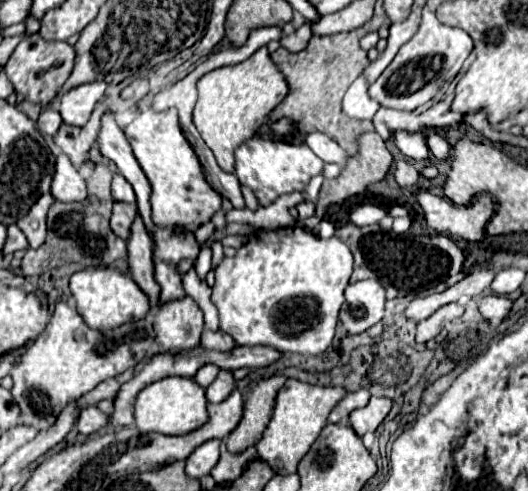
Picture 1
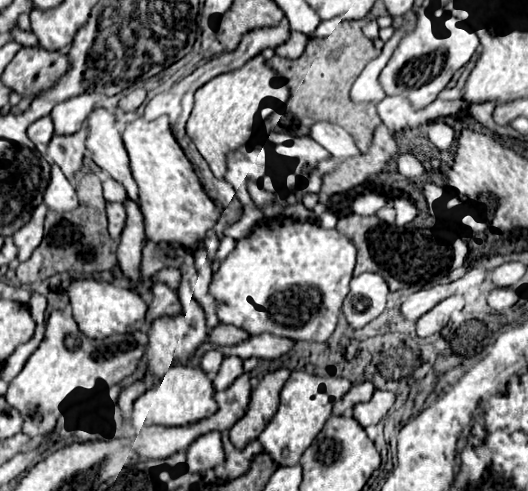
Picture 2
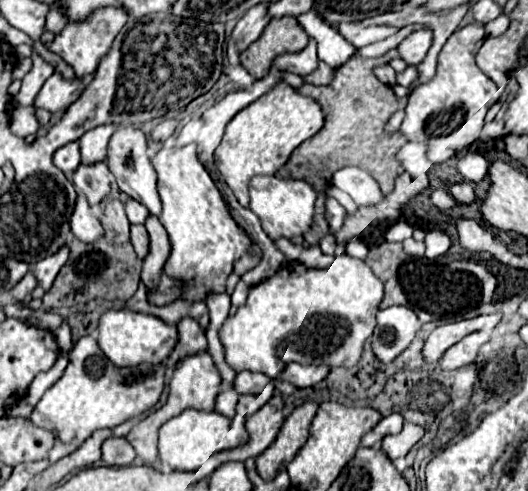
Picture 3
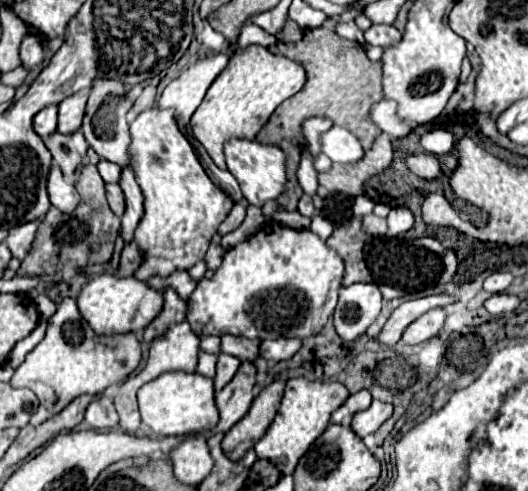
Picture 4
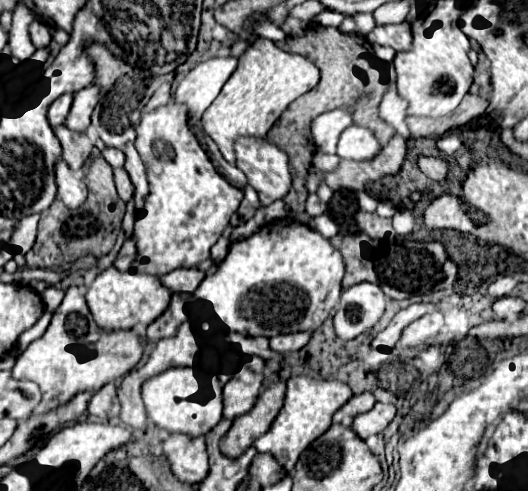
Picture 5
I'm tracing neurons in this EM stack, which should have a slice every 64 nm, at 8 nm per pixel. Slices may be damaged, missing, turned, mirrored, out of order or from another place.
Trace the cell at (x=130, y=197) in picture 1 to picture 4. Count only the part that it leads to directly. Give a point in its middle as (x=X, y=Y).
(x=111, y=173)

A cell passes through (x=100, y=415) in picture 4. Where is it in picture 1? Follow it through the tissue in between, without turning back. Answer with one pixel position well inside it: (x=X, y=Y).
(x=92, y=421)

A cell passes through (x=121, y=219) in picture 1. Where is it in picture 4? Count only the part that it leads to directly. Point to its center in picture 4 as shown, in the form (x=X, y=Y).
(x=116, y=197)

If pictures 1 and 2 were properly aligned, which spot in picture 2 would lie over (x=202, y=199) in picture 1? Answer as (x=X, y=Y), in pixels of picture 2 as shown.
(x=197, y=207)

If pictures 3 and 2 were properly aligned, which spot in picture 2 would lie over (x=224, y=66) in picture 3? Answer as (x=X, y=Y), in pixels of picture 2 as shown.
(x=194, y=37)

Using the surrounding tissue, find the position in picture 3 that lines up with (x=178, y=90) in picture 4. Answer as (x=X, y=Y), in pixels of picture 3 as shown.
(x=202, y=126)

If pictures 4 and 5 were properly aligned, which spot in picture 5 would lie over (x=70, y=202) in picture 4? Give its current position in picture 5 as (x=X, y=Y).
(x=78, y=194)

